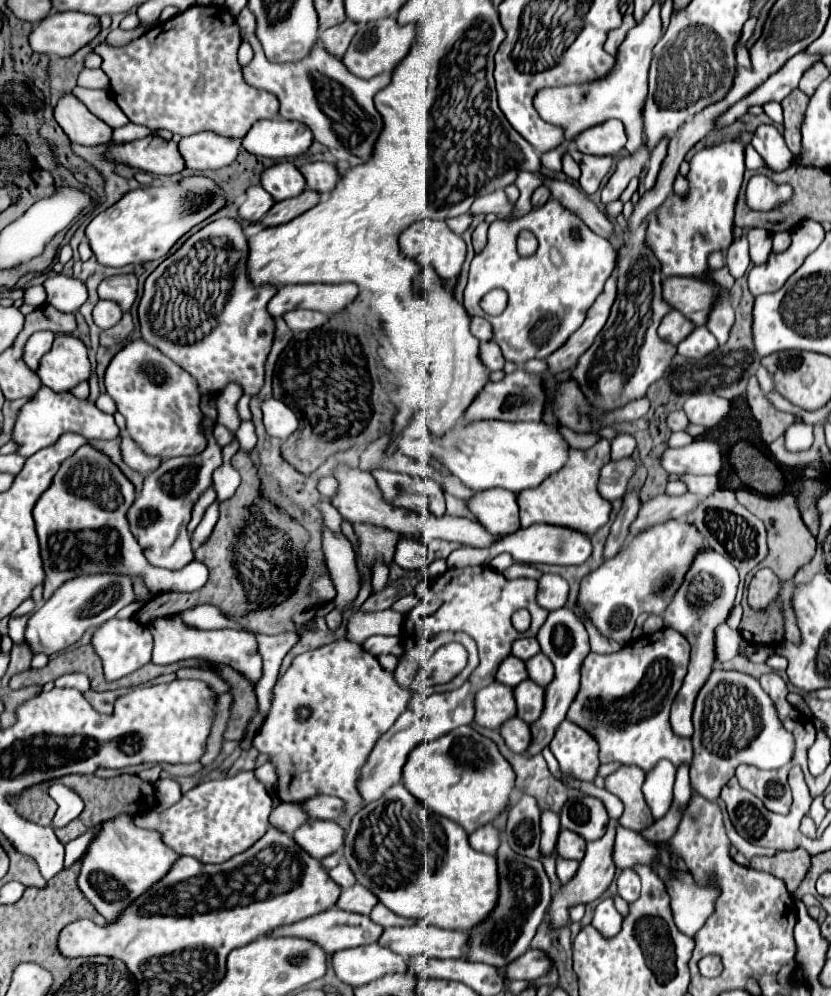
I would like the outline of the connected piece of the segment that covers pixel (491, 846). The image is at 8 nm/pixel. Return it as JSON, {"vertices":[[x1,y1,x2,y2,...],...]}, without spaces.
{"vertices":[[487,823,469,835,469,845,475,851,495,855,497,847,499,847,499,831,491,823]]}

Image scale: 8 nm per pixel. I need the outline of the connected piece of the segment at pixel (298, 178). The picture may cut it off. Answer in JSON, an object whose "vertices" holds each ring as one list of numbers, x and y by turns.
{"vertices":[[283,161,263,171,261,185,275,201,283,201,297,197,301,191,305,191,307,181,291,161]]}

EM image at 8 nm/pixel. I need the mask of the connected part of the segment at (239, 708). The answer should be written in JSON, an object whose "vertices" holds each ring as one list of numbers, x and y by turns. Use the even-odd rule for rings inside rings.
{"vertices":[[231,669,231,673,221,673,221,679,231,685,229,693,233,693,233,707,229,725,225,729,225,741,241,741,247,721,255,713,257,697,253,693,253,685,241,673]]}

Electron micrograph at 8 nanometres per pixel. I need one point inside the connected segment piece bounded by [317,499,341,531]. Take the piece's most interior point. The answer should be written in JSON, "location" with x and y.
{"location":[330,516]}

